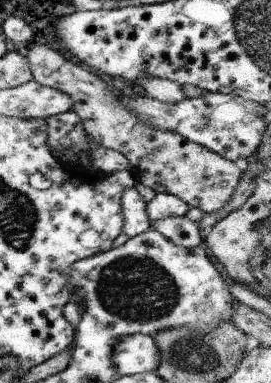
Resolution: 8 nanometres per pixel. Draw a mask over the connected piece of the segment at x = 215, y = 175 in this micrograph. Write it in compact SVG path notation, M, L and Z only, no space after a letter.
M30 44L25 56L29 62L29 70L32 71L33 80L42 86L63 90L72 97L74 102L73 111L80 117L82 126L89 138L107 149L117 150L122 153L131 164L136 180L152 188L156 193L165 192L180 197L190 207L196 207L206 213L215 213L230 202L235 191L240 174L243 173L244 164L233 163L222 158L219 154L200 146L198 143L187 141L179 134L163 131L148 126L145 122L137 119L117 98L118 94L104 81L100 80L99 74L86 71L84 68L67 60L58 51L48 48L46 45Z

